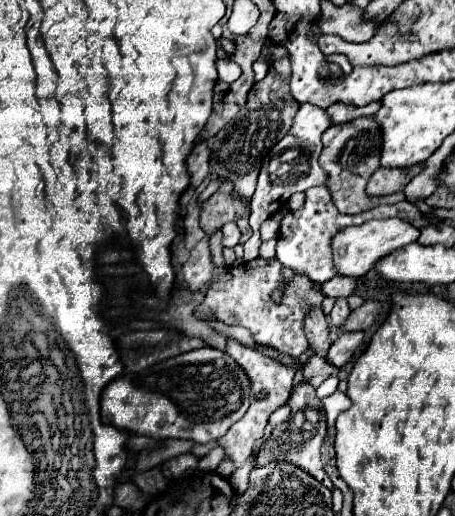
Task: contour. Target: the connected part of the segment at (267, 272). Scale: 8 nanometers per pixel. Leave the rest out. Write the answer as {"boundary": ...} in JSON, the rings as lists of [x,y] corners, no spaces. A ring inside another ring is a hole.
{"boundary":[[[254,259],[240,267],[232,267],[220,279],[210,283],[204,301],[194,309],[194,317],[216,319],[224,325],[242,325],[252,333],[252,339],[258,345],[274,347],[280,353],[298,359],[308,349],[308,341],[304,335],[304,315],[312,305],[320,309],[322,301],[324,295],[320,291],[320,283],[314,283],[308,277],[300,277],[296,273],[294,279],[284,285],[282,265],[278,259]],[[276,287],[284,287],[282,303],[274,303],[270,297]]]}

